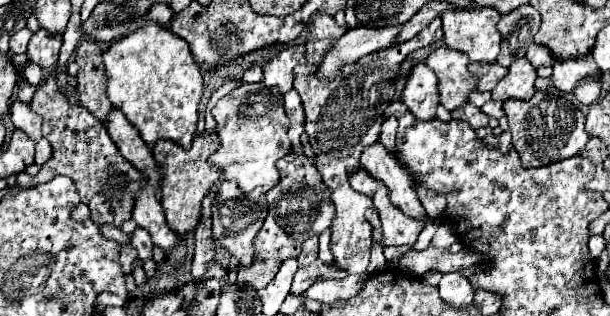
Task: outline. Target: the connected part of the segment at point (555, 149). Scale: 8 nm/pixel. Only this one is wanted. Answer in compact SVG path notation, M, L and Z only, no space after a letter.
M537 91L535 97L529 101L505 101L503 111L509 119L509 129L513 133L513 147L519 153L521 165L525 169L575 157L589 141L589 135L585 131L585 115L567 97L553 97L549 93Z

